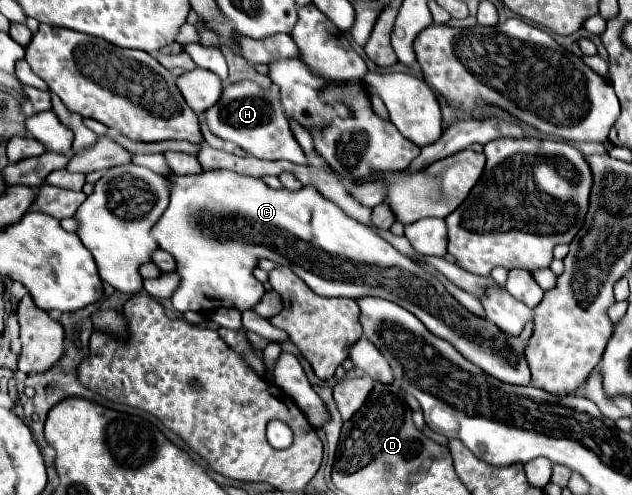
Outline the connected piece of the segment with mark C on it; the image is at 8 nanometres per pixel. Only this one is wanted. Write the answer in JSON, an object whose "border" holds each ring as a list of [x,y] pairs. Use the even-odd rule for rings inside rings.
{"border":[[[208,170],[196,176],[170,176],[172,192],[170,192],[170,206],[162,214],[162,218],[154,224],[152,236],[158,246],[170,252],[176,260],[176,272],[182,276],[178,290],[172,294],[172,304],[178,312],[208,312],[216,308],[238,308],[248,310],[250,306],[262,300],[262,283],[252,278],[254,264],[260,259],[271,260],[278,265],[286,265],[299,276],[311,290],[325,297],[344,297],[358,300],[364,296],[384,298],[396,302],[398,306],[410,310],[432,334],[440,336],[442,340],[450,342],[462,356],[482,368],[486,374],[516,386],[530,384],[530,370],[524,358],[524,340],[510,338],[502,334],[490,320],[472,316],[460,304],[456,308],[456,300],[446,292],[442,282],[424,268],[418,266],[412,258],[398,252],[390,246],[382,236],[378,236],[370,226],[350,218],[342,208],[334,202],[324,198],[314,186],[304,186],[298,192],[288,190],[272,190],[262,180],[240,176],[230,170]],[[297,264],[308,264],[308,270]]]}

